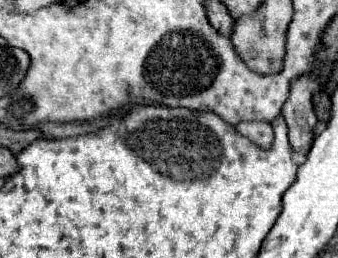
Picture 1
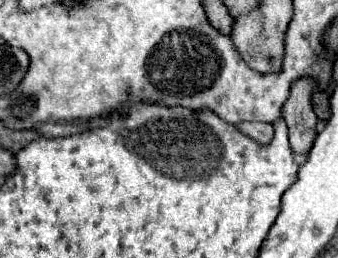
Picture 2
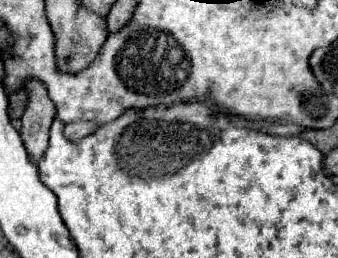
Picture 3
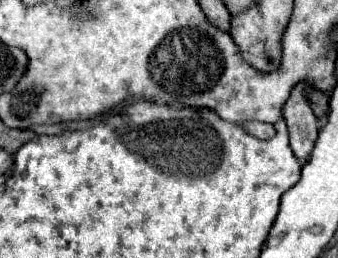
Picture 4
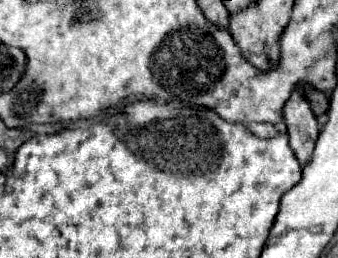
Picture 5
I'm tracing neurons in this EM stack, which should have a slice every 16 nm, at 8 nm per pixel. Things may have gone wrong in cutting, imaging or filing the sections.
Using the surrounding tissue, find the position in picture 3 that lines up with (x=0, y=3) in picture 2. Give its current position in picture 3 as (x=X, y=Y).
(x=337, y=3)

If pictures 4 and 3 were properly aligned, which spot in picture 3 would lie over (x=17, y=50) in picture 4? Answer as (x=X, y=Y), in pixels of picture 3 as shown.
(x=320, y=50)

